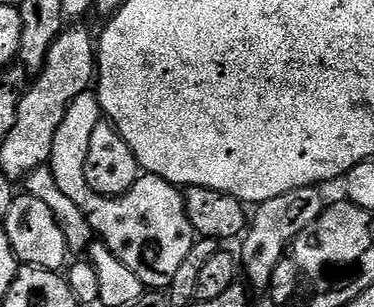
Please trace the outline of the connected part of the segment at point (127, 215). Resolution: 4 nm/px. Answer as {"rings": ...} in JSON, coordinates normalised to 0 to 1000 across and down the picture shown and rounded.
{"rings":[[[243,290],[198,313],[144,443],[134,541],[155,612],[166,612],[166,625],[176,625],[176,638],[187,638],[198,664],[209,664],[227,717],[262,765],[265,785],[289,805],[289,818],[307,840],[326,847],[326,860],[337,860],[337,873],[348,873],[358,899],[380,909],[388,935],[457,935],[465,886],[476,886],[487,847],[508,834],[508,808],[529,785],[527,756],[503,713],[484,609],[388,564],[364,583],[364,596],[334,632],[307,645],[281,645],[275,632],[251,625],[251,612],[241,612],[230,586],[222,498],[211,485],[193,489],[193,463],[222,466],[230,417],[251,414],[267,394],[267,329]]]}

